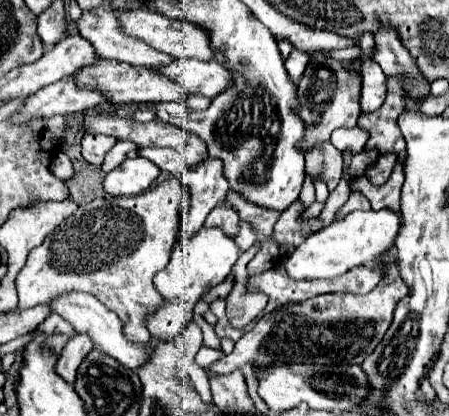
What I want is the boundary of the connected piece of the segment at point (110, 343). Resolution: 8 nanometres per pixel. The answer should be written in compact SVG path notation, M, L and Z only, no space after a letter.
M69 291L69 293L57 295L51 301L51 309L55 313L59 313L65 321L69 321L77 333L89 333L89 337L93 339L97 349L101 349L107 355L115 357L127 369L139 369L141 365L145 365L149 361L149 353L153 349L149 345L137 345L137 343L127 341L125 335L123 335L123 323L117 317L117 313L107 309L97 297L93 297L89 293L83 293L83 291Z

